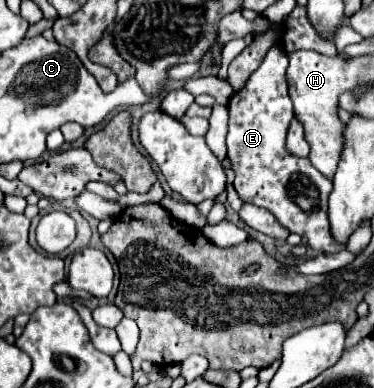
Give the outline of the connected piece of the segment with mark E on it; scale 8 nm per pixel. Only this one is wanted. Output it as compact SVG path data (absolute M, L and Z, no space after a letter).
M273 44L269 48L269 52L265 54L261 66L247 78L245 86L237 92L233 92L233 96L229 98L229 130L227 130L227 158L233 166L235 172L235 190L241 196L243 202L261 206L265 210L269 210L271 214L275 214L275 218L289 228L291 232L299 234L313 250L319 252L339 252L345 250L345 246L335 244L335 238L329 234L329 220L327 220L327 198L333 190L331 182L327 178L321 176L319 170L313 168L313 164L309 162L309 158L299 158L287 152L285 148L285 136L287 136L287 128L289 122L293 120L293 104L291 98L287 94L287 78L285 78L285 70L287 70L289 58L283 52L281 44Z

